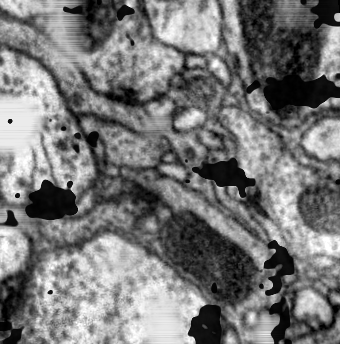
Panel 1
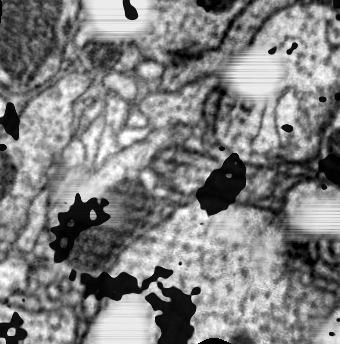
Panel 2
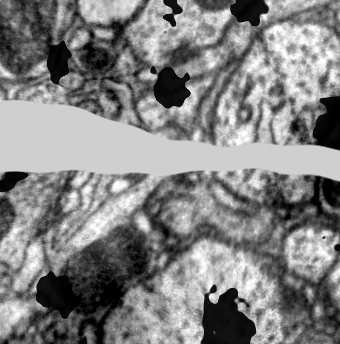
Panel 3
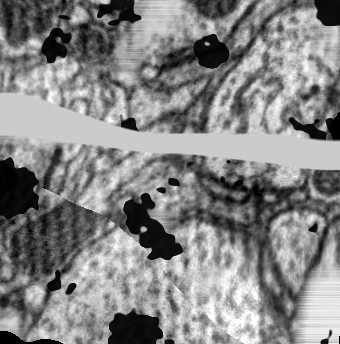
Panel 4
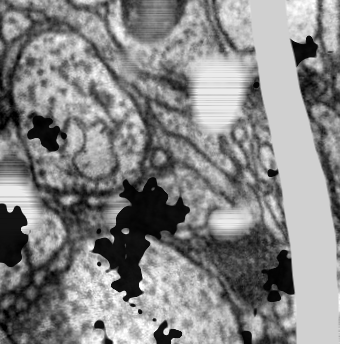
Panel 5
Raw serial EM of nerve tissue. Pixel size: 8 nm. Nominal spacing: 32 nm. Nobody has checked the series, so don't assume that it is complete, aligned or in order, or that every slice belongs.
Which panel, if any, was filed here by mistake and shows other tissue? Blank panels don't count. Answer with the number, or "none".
none

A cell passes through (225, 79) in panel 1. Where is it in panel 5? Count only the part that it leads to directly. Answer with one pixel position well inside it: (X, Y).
(314, 62)

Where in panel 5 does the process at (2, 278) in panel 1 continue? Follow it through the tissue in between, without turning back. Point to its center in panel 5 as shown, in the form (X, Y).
(43, 231)

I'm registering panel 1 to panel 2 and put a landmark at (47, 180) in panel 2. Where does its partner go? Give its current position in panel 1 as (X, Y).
(266, 213)

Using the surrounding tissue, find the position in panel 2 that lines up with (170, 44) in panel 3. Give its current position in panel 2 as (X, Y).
(174, 42)

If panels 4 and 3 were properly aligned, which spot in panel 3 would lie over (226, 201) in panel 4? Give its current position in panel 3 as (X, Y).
(239, 215)

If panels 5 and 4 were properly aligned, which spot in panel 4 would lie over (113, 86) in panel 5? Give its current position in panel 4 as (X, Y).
(246, 61)

